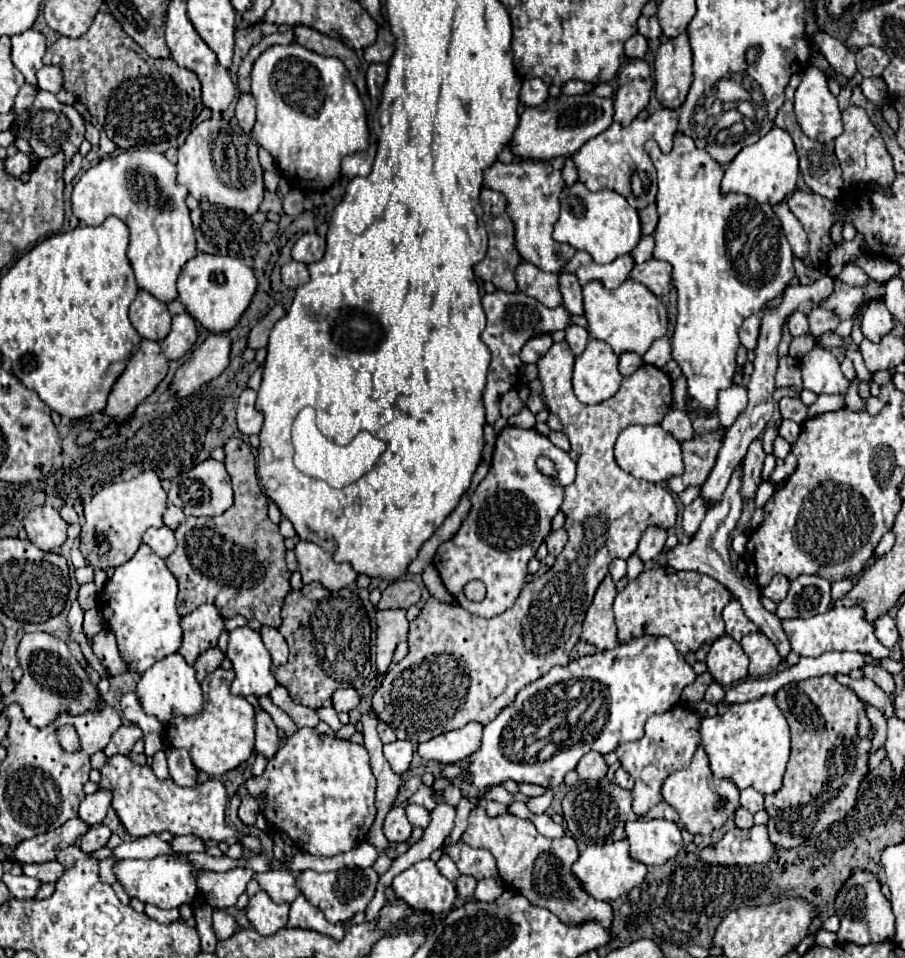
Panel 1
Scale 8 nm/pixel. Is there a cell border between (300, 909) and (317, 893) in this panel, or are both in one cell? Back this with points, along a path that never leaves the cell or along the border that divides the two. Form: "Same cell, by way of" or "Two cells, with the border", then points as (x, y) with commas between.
Two cells, with the border (301, 894), (312, 905), (314, 905), (314, 907), (320, 909), (320, 911), (324, 913), (324, 917), (326, 917), (326, 919), (330, 923), (345, 924)

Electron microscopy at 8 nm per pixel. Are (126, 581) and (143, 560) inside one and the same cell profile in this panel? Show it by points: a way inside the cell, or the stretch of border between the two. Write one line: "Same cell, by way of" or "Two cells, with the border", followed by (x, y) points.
Same cell, by way of (136, 571)

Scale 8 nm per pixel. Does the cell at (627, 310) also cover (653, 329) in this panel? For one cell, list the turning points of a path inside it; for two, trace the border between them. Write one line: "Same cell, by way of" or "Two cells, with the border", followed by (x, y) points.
Same cell, by way of (645, 322)

